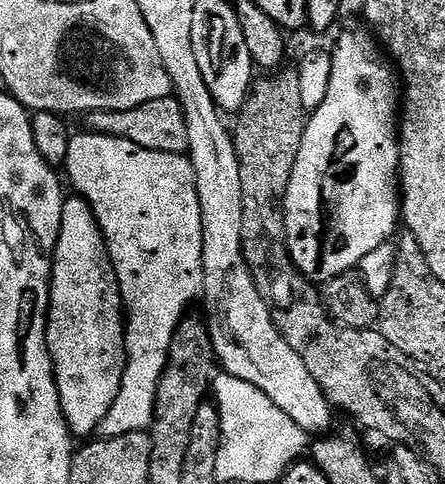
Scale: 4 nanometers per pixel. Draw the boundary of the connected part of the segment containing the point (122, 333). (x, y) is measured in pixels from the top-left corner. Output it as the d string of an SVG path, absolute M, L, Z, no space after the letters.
M74 194L62 201L60 234L54 247L46 345L54 363L60 406L71 437L90 438L101 429L126 369L126 326L118 279L90 204Z

